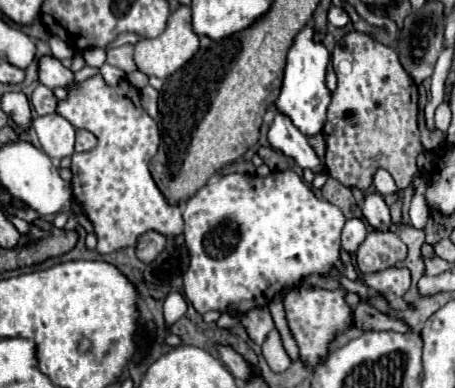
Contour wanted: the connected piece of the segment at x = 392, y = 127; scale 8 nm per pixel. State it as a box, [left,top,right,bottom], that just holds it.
[323,31,423,191]

